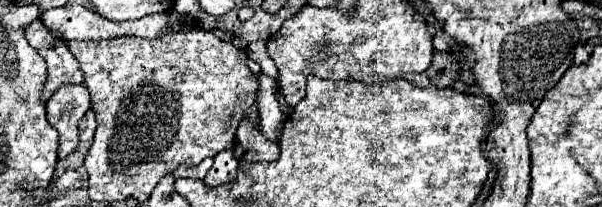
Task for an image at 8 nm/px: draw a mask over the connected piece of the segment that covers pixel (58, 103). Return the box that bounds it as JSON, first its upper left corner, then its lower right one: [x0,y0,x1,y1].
[46,87,90,159]

